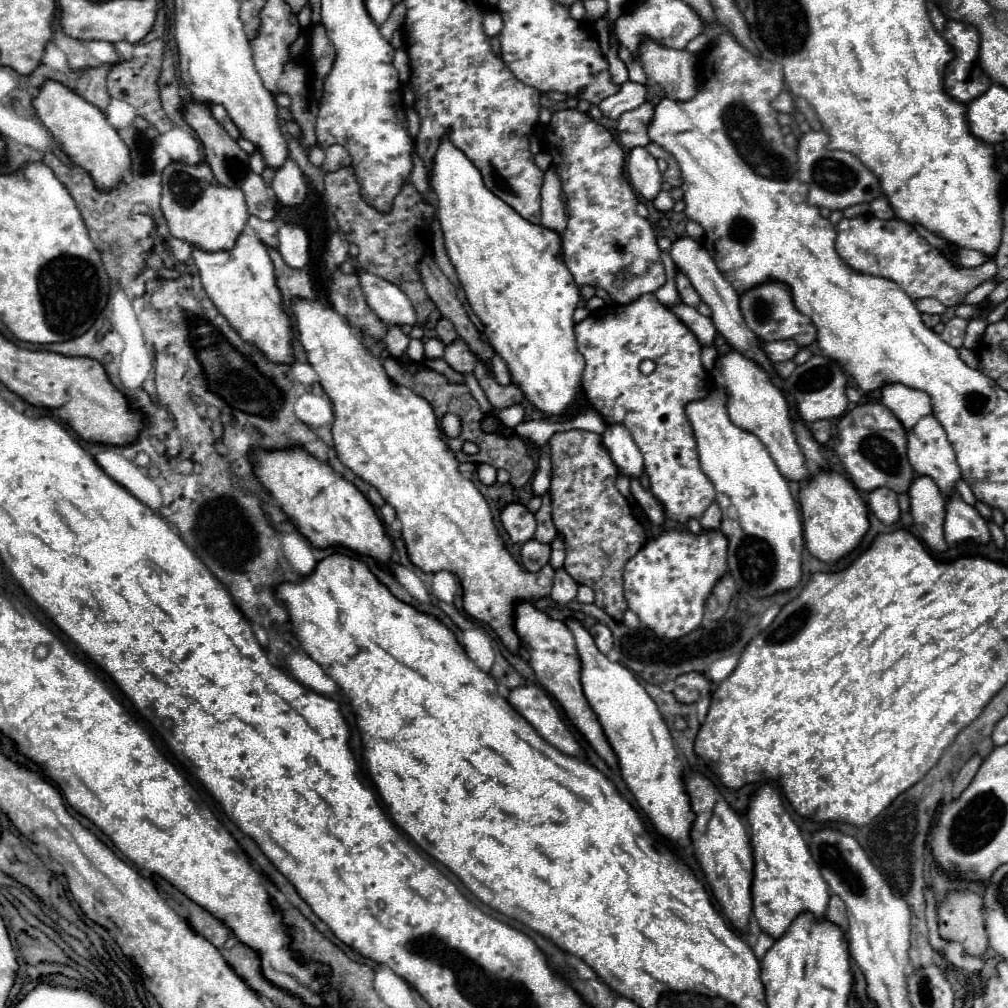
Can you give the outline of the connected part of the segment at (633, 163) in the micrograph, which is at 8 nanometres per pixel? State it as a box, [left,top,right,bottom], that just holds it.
[627,148,663,200]

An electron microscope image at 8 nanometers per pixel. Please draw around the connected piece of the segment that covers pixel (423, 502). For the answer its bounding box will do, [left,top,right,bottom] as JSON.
[293,300,553,654]

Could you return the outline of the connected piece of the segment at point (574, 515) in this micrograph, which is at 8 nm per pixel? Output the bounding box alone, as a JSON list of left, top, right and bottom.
[549,430,645,622]

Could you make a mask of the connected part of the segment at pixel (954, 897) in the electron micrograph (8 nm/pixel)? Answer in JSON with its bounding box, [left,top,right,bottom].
[937,890,985,958]

